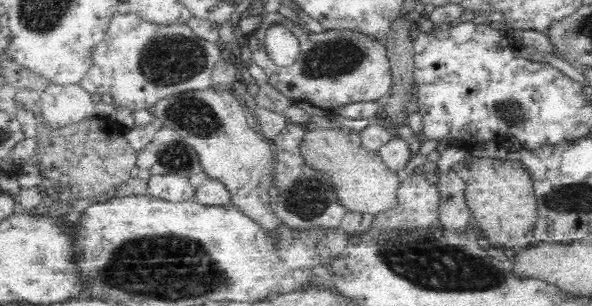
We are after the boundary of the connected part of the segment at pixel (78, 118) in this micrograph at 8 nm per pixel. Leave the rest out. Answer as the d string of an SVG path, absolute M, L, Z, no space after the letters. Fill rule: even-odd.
M49 83L41 90L42 121L51 129L60 129L95 117L97 97L78 84Z

